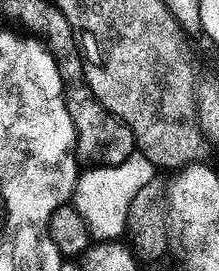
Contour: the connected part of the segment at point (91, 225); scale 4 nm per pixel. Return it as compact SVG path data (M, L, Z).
M134 151L122 162L88 166L77 175L70 203L78 210L78 214L82 214L93 241L120 240L125 235L134 194L138 194L138 190L142 190L142 186L146 186L146 182L150 182L157 172L158 169L150 162L150 158Z

